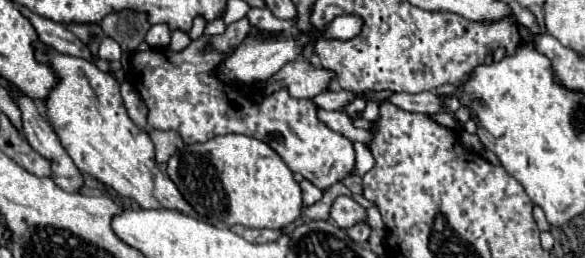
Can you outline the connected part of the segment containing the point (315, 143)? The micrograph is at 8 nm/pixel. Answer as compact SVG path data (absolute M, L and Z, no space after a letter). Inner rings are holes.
M241 18L239 22L227 26L227 32L221 36L201 36L193 40L185 50L181 52L171 52L169 48L149 48L147 52L133 54L133 86L145 100L149 108L149 126L157 130L175 130L181 134L185 144L197 144L197 142L207 142L215 136L221 134L245 134L257 140L267 142L281 158L283 162L293 170L299 172L305 180L315 184L319 190L327 190L333 186L333 182L345 180L353 170L355 170L355 150L353 142L347 140L345 136L333 132L327 128L323 122L317 120L317 108L311 100L297 100L291 98L285 90L279 90L275 94L267 96L247 96L239 86L229 86L211 76L213 68L225 60L245 38L249 36L249 22L247 18ZM211 42L213 50L205 50L205 44Z

